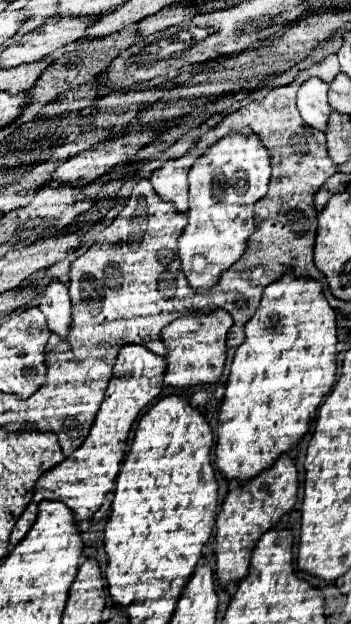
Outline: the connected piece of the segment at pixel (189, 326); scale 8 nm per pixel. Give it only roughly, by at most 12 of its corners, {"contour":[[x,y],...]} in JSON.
{"contour":[[225,309],[169,323],[163,383],[217,383],[233,319]]}

